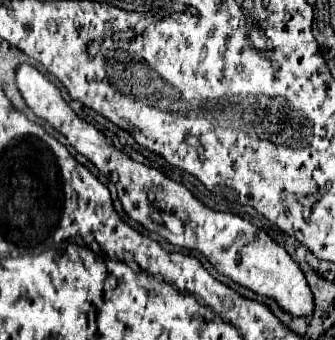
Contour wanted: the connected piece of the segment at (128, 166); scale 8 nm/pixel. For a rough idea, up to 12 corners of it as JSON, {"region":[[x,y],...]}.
{"region":[[34,66],[16,84],[102,174],[124,212],[294,316],[314,298],[266,232],[206,208],[80,120]]}

